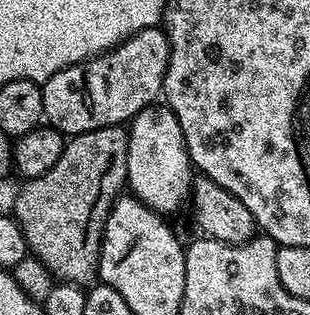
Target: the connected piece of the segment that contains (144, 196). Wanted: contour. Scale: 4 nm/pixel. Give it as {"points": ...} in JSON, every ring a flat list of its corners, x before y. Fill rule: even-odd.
{"points":[[151,106,129,121,126,137,126,182,129,191,154,212,169,214,192,196,192,165,180,122,169,107]]}

